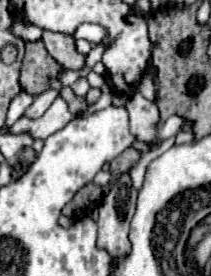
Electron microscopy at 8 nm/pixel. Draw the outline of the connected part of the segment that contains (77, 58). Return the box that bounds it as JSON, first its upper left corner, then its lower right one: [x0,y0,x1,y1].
[42,32,84,70]

